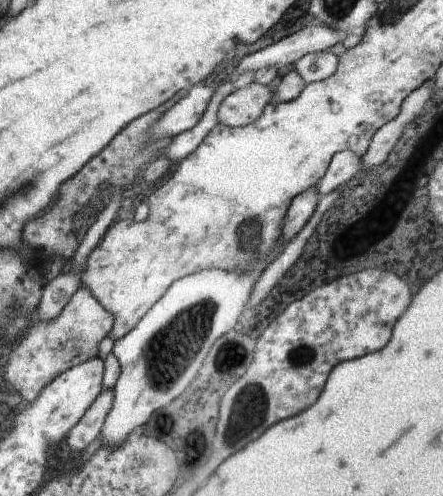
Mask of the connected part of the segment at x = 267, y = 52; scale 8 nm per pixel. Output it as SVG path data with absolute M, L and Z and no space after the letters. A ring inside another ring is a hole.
M304 25L298 33L258 51L252 55L246 55L240 60L236 73L246 73L246 71L258 71L258 69L268 69L276 67L281 71L286 71L294 66L298 59L302 59L308 53L320 53L330 49L336 43L342 42L346 33L338 33L336 29L328 25L307 26Z

